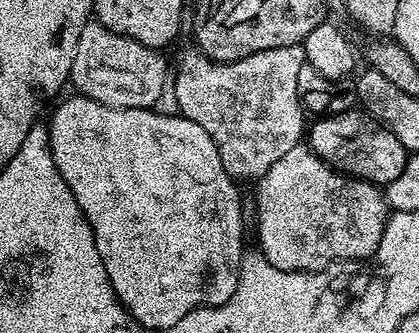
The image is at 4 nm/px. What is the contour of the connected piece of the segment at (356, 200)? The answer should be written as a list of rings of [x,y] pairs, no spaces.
[[[309,145],[288,149],[257,180],[260,254],[276,269],[321,271],[339,261],[369,259],[386,228],[388,204],[375,184],[329,167]]]

